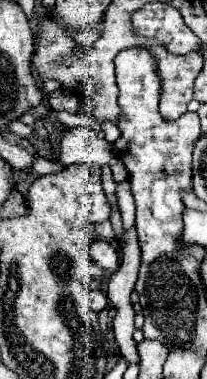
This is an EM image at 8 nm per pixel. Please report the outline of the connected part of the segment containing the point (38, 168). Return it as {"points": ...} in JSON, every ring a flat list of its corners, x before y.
{"points":[[37,157,32,165,32,172,38,176,54,174,64,169,64,166,56,161]]}

